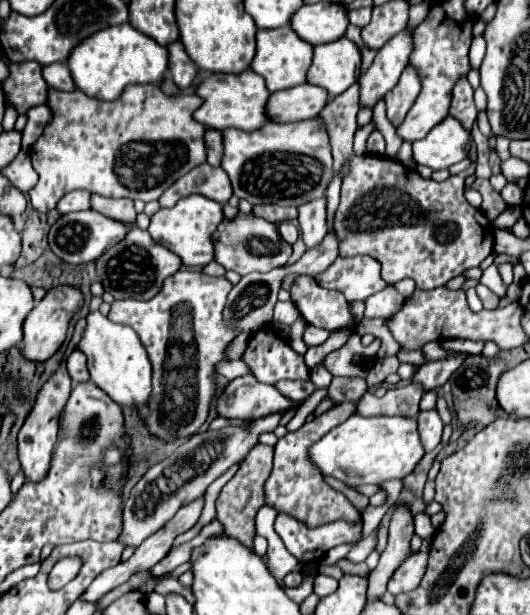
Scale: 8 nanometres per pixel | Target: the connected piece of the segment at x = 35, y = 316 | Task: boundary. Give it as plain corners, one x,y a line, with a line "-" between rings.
58,285
46,293
42,301
36,303
36,307
28,313
24,321
24,347
22,353
30,361
46,361
50,359
58,347
64,343
70,319
82,309
84,305
84,295
78,287
72,285

